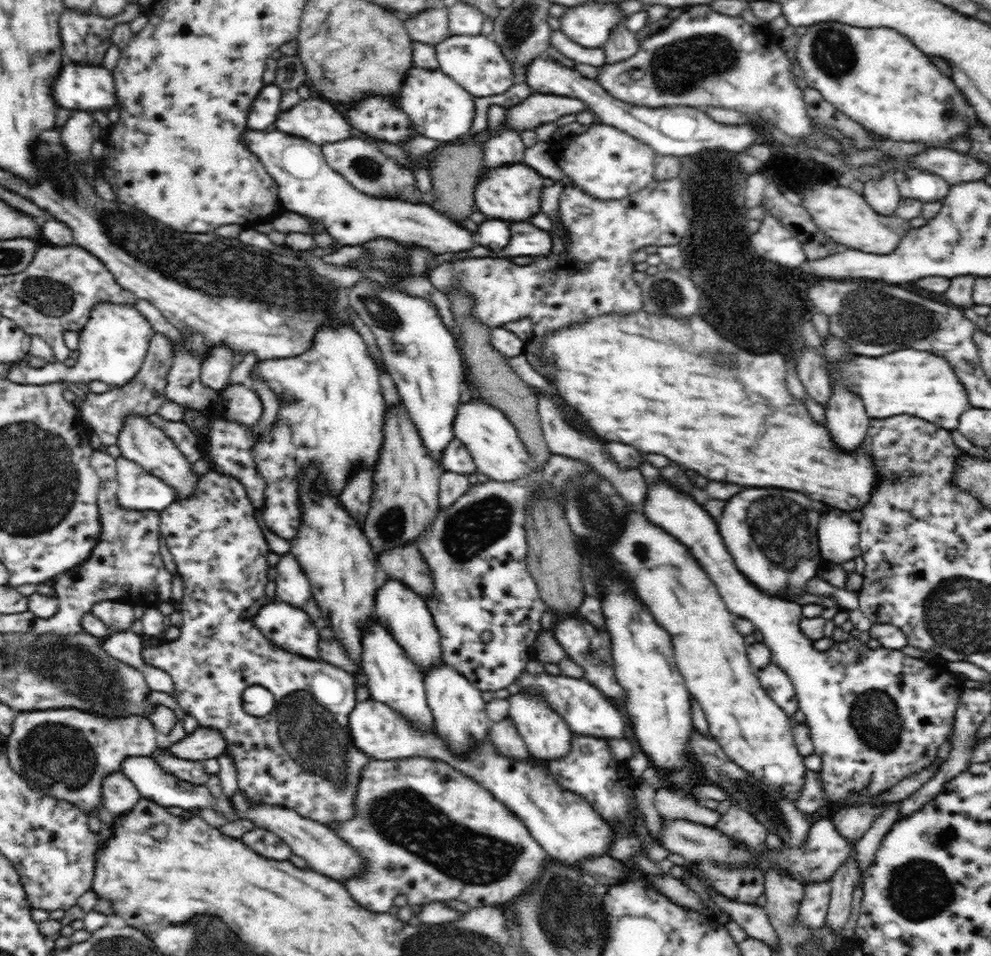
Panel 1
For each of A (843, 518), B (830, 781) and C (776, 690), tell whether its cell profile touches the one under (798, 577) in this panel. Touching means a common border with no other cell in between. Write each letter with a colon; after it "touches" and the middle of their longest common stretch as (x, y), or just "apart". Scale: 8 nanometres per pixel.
A: touches (817, 539)
B: touches (741, 572)
C: apart

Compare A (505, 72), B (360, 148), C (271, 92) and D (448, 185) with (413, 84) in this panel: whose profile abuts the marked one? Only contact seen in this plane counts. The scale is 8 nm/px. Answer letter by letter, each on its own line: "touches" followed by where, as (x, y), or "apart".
A: touches (456, 82)
B: apart
C: apart
D: touches (452, 141)

